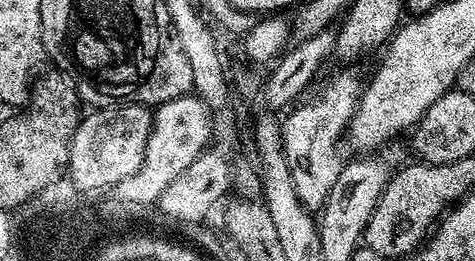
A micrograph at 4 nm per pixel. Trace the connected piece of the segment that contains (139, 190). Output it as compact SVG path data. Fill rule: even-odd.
M197 95L165 101L153 110L152 116L154 127L150 130L142 167L118 185L122 194L134 197L134 201L150 201L150 197L155 197L158 201L160 195L164 195L164 187L168 187L168 183L172 183L172 179L176 179L180 171L192 167L200 154L207 152L209 145L206 144L210 141L210 132L213 134L216 129L212 110Z

